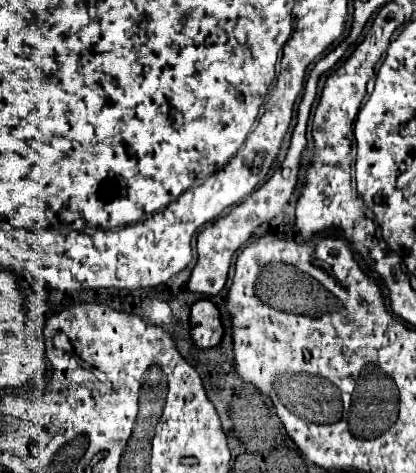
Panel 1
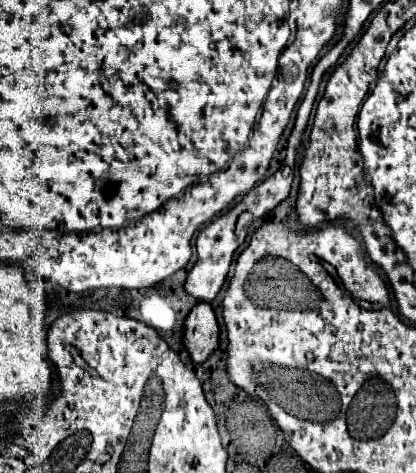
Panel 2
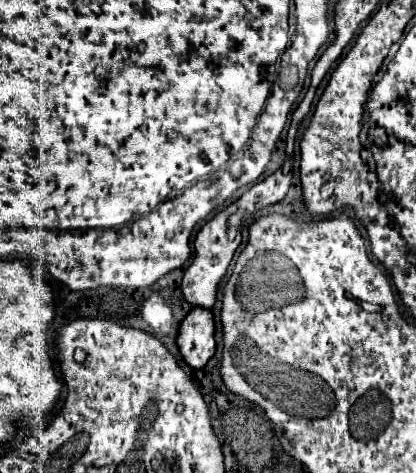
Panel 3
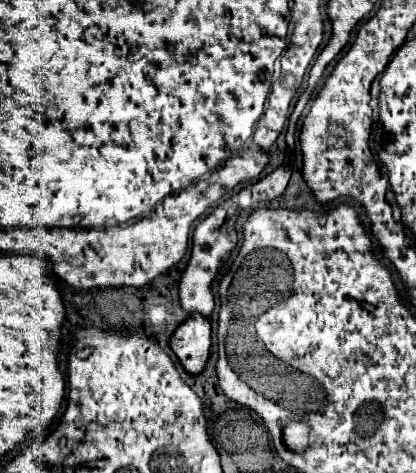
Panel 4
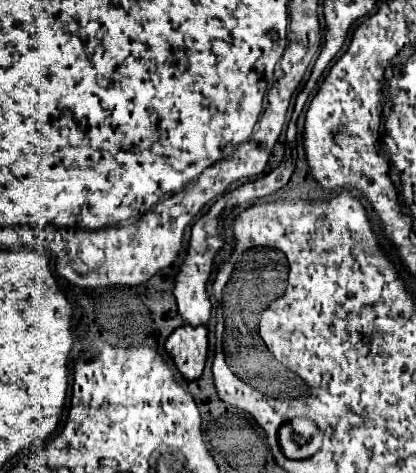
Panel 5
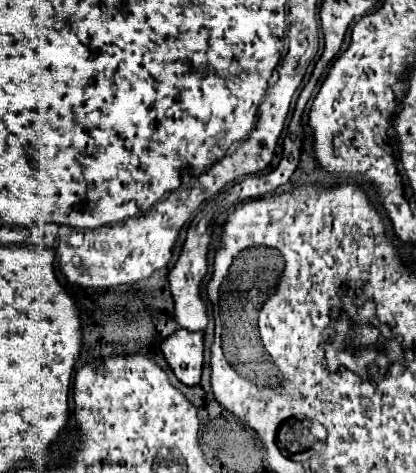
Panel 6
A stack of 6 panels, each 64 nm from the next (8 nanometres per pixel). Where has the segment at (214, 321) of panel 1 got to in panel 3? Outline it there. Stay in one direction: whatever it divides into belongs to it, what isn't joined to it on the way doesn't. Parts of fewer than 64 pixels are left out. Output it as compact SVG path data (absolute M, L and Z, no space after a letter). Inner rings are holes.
M192 308L190 314L182 320L182 324L178 328L176 344L178 344L178 350L184 358L184 362L190 368L194 368L194 370L204 368L206 362L216 352L212 312L202 310L202 308Z

